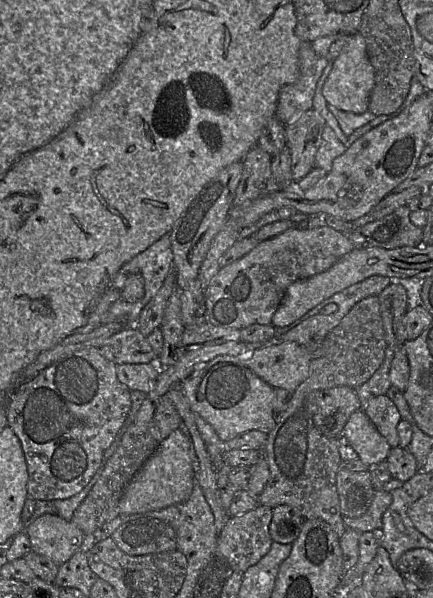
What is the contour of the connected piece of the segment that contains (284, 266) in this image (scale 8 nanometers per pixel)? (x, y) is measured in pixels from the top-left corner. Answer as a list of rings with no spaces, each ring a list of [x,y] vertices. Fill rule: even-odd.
[[[326,225],[312,229],[291,228],[260,242],[244,257],[222,267],[212,278],[205,290],[207,322],[239,330],[253,324],[270,325],[290,284],[327,271],[354,249],[346,234]]]

